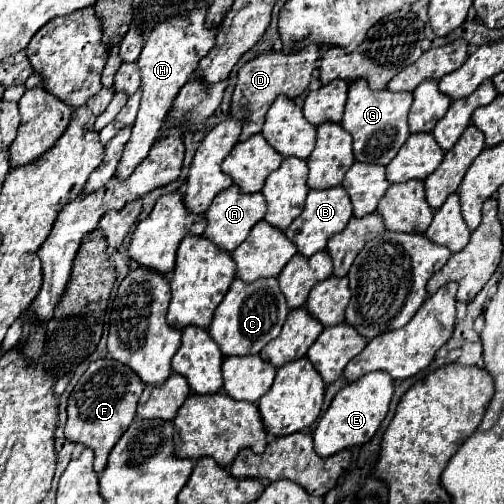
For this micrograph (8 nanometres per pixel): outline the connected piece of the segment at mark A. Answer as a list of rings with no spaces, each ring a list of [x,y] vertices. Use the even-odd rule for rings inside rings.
[[[233,184],[231,188],[227,188],[221,194],[217,194],[215,200],[211,202],[211,206],[207,208],[207,212],[205,212],[207,228],[205,228],[203,236],[207,240],[211,240],[213,244],[221,246],[225,252],[233,252],[249,236],[251,228],[259,220],[263,220],[263,214],[265,214],[263,194],[261,192],[257,192],[257,194],[241,194],[241,190]]]

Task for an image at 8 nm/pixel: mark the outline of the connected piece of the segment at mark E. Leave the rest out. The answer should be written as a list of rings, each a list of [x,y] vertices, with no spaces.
[[[373,372],[367,374],[365,378],[359,378],[353,384],[347,384],[341,392],[337,392],[329,410],[323,414],[313,432],[315,452],[321,458],[329,458],[341,450],[369,442],[375,436],[383,418],[387,416],[391,398],[393,398],[393,380],[385,372]]]

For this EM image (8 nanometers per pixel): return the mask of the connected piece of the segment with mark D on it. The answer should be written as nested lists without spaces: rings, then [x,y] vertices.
[[[311,44],[305,50],[297,52],[297,54],[283,54],[283,52],[269,52],[269,54],[261,54],[253,60],[249,60],[241,70],[239,70],[239,78],[237,78],[237,88],[233,92],[233,100],[231,100],[231,116],[241,120],[243,124],[243,132],[239,136],[239,142],[247,140],[253,134],[259,134],[263,128],[263,120],[265,114],[269,110],[269,106],[275,102],[275,98],[279,94],[287,96],[287,98],[297,98],[301,96],[311,80],[311,72],[315,68],[315,62],[319,58],[319,46]]]

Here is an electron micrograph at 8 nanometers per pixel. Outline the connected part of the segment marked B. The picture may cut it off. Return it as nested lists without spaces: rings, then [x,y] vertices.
[[[335,186],[331,190],[311,190],[307,194],[307,200],[305,200],[305,208],[303,212],[291,222],[291,226],[285,230],[285,236],[297,246],[299,254],[303,254],[305,258],[325,250],[327,246],[327,240],[341,232],[349,218],[353,216],[353,210],[351,210],[351,202],[349,202],[349,196],[345,194],[345,190],[341,186]]]

